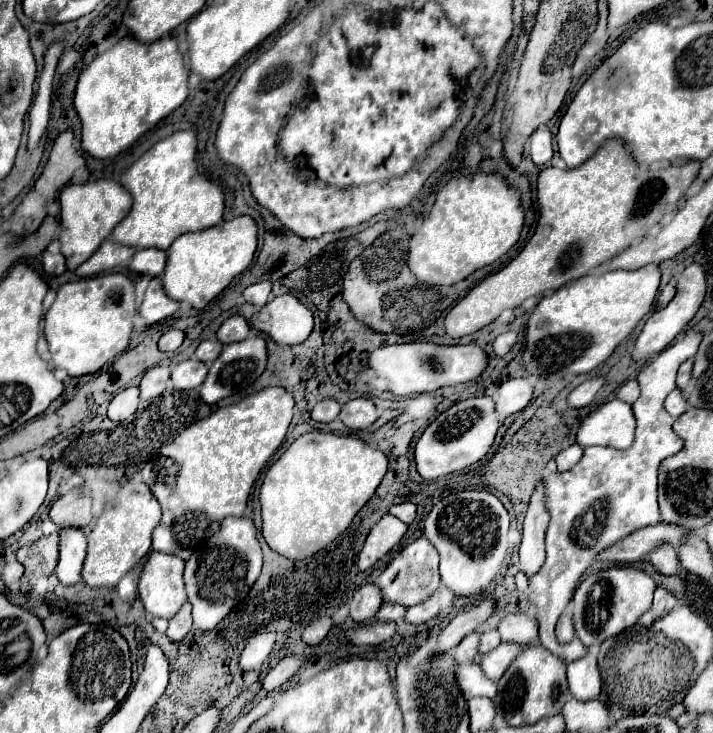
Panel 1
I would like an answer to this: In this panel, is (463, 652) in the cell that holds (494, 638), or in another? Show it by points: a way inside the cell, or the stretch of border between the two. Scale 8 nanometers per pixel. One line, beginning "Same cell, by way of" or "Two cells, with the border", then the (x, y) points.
Two cells, with the border (479, 653), (481, 631)

